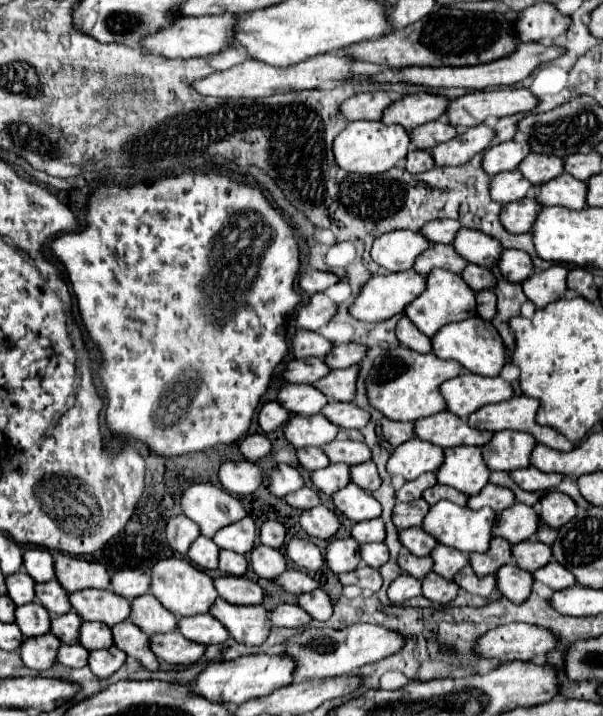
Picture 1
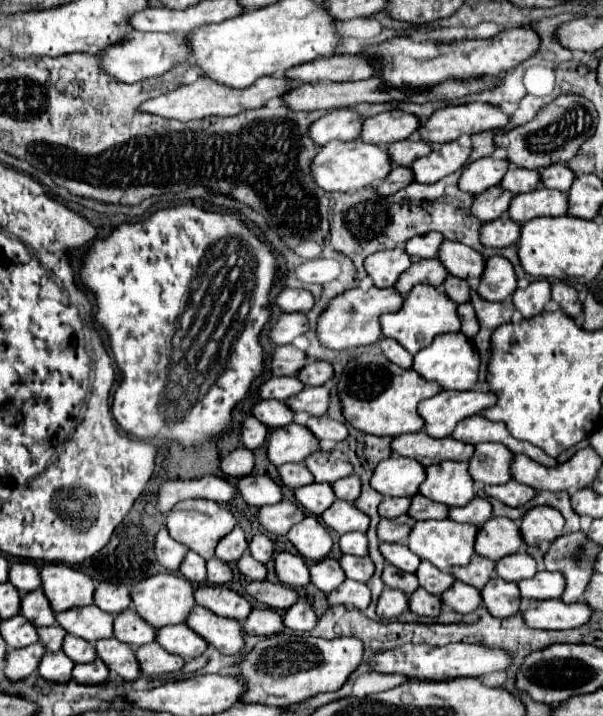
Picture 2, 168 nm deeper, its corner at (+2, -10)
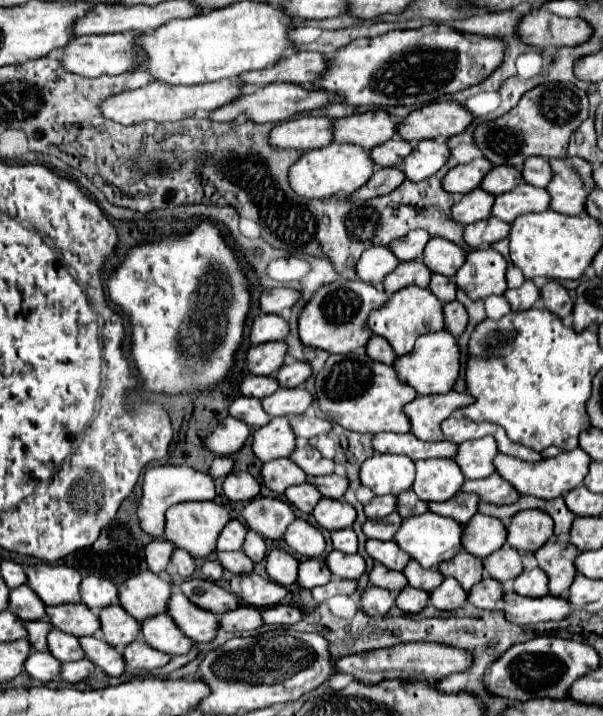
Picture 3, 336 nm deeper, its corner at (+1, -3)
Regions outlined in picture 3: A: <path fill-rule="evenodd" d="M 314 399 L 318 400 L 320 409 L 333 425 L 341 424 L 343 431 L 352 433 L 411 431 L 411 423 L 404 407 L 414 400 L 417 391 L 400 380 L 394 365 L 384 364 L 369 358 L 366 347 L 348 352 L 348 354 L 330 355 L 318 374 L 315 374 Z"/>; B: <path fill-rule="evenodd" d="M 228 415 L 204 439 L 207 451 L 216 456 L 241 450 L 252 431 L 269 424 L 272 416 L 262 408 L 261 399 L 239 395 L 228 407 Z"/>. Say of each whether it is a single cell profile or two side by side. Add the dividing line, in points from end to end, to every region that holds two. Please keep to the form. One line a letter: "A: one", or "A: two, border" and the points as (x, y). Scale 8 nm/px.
A: one
B: two, border (230, 415), (242, 419), (252, 430)

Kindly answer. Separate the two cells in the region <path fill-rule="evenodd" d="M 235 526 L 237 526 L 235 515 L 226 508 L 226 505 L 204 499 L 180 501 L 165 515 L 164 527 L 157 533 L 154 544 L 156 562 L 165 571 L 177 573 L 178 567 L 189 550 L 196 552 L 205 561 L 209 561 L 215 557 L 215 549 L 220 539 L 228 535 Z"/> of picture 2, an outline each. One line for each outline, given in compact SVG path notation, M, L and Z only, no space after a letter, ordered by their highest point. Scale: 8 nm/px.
M189 499L180 501L173 509L165 515L164 527L172 539L183 543L190 551L194 551L205 561L215 557L215 549L220 539L228 535L234 527L237 526L237 520L226 505L221 505L215 501L204 499Z
M162 527L157 533L154 544L156 562L167 572L177 573L178 567L182 564L184 556L189 549L183 543L172 539L167 528Z

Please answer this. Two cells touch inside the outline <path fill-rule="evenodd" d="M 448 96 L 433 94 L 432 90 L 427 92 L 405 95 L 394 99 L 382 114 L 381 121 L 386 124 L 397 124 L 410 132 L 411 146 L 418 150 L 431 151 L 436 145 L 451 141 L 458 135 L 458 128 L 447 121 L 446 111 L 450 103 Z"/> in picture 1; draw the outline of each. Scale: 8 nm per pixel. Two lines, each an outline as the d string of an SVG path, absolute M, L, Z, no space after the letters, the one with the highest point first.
M432 90L405 95L393 100L393 103L384 110L381 121L386 124L402 125L411 132L419 125L446 117L450 100L446 95L433 94Z
M443 117L412 129L410 132L411 146L418 150L431 151L436 145L454 139L458 132L458 128Z

